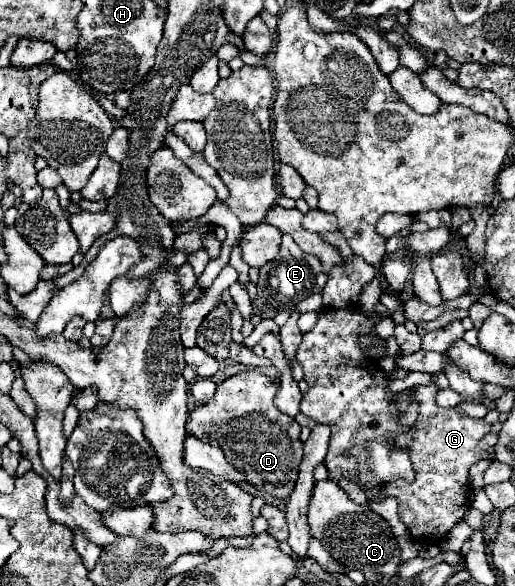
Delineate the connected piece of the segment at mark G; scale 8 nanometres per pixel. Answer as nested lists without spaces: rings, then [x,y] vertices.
[[[435,382],[427,386],[415,386],[411,392],[399,394],[393,404],[399,412],[405,412],[411,404],[419,406],[415,426],[395,438],[397,448],[407,448],[415,480],[407,482],[397,478],[381,488],[381,496],[393,496],[399,502],[399,518],[411,532],[411,536],[421,544],[439,544],[453,526],[457,526],[471,506],[471,486],[469,468],[487,458],[487,452],[479,448],[481,438],[491,430],[485,418],[473,418],[459,412],[457,406],[441,408],[435,402],[439,386]]]

